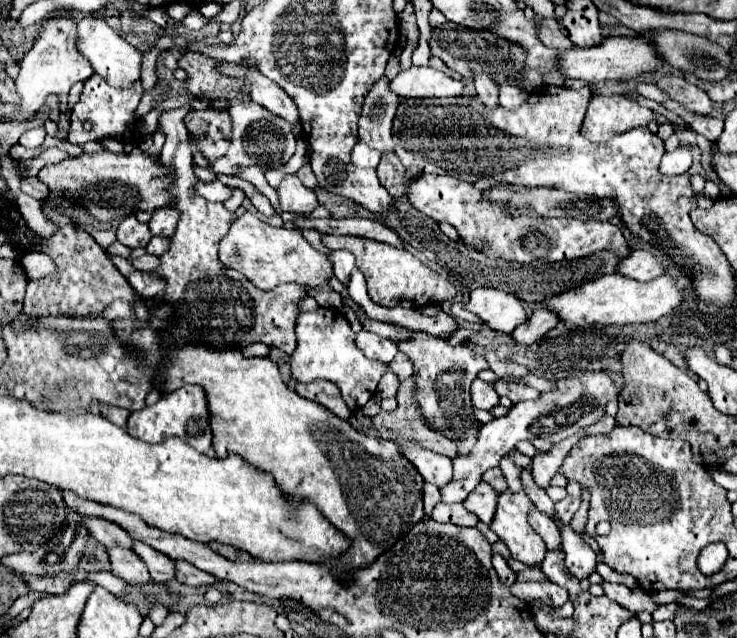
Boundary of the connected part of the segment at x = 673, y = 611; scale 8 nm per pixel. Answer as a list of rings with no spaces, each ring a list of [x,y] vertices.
[[[669,603],[669,605],[661,605],[655,613],[653,613],[653,619],[655,621],[673,621],[677,617],[677,603]]]

